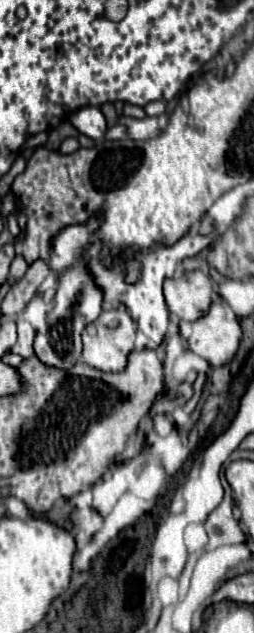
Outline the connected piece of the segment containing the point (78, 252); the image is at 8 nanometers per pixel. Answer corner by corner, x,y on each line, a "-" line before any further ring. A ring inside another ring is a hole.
91,217
87,223
81,225
71,225
67,229
63,229
55,239
53,239
53,247
51,247
51,259
49,265
53,269
61,269
61,285
57,289
57,297
55,297
55,307
53,311
47,315
47,323
49,323
49,335
37,335
35,339
35,355
37,359
41,359
41,363
45,363
47,367
57,367
67,371
69,367
73,367
79,359
81,359
81,331
85,329
87,323
95,321
101,313
101,301
103,301
103,293
101,289
95,285
93,277
89,275
89,271
85,269
81,257
83,251
91,245
93,241
93,231
101,225
99,217

